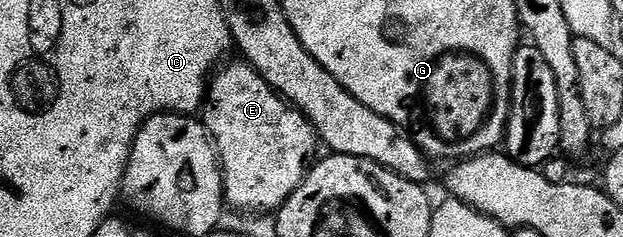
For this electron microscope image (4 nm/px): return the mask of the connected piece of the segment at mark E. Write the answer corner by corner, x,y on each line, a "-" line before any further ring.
242,59
234,60
228,60
210,78
201,120
214,144
215,152
219,155
226,204
235,209
252,209
255,213
261,212
262,209
275,211
291,198
295,188
307,175
309,162
316,156
315,129
300,109
295,109
283,100
277,91
273,91
273,87
269,87
269,83
265,83
265,79
261,79
261,75
257,75
254,67

